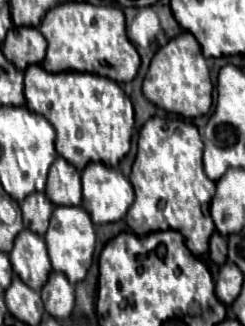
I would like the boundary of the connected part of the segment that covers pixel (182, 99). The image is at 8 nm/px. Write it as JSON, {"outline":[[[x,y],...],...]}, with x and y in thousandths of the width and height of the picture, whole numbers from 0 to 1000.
{"outline":[[[751,95],[751,101],[718,107],[620,175],[580,279],[588,279],[596,304],[620,310],[629,322],[645,322],[678,340],[727,347],[743,359],[767,359],[767,365],[824,359],[857,340],[857,328],[865,328],[857,218],[849,218],[824,156],[816,156],[816,138],[784,101]]]}

